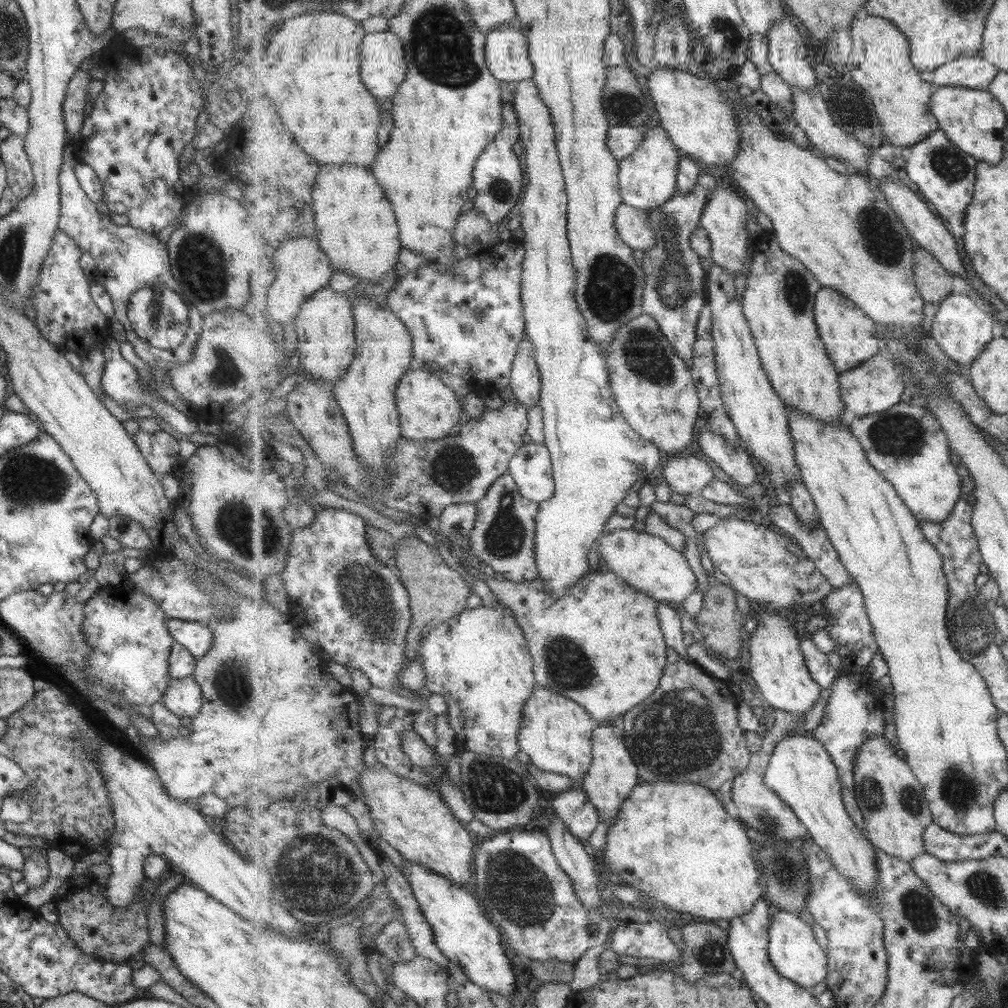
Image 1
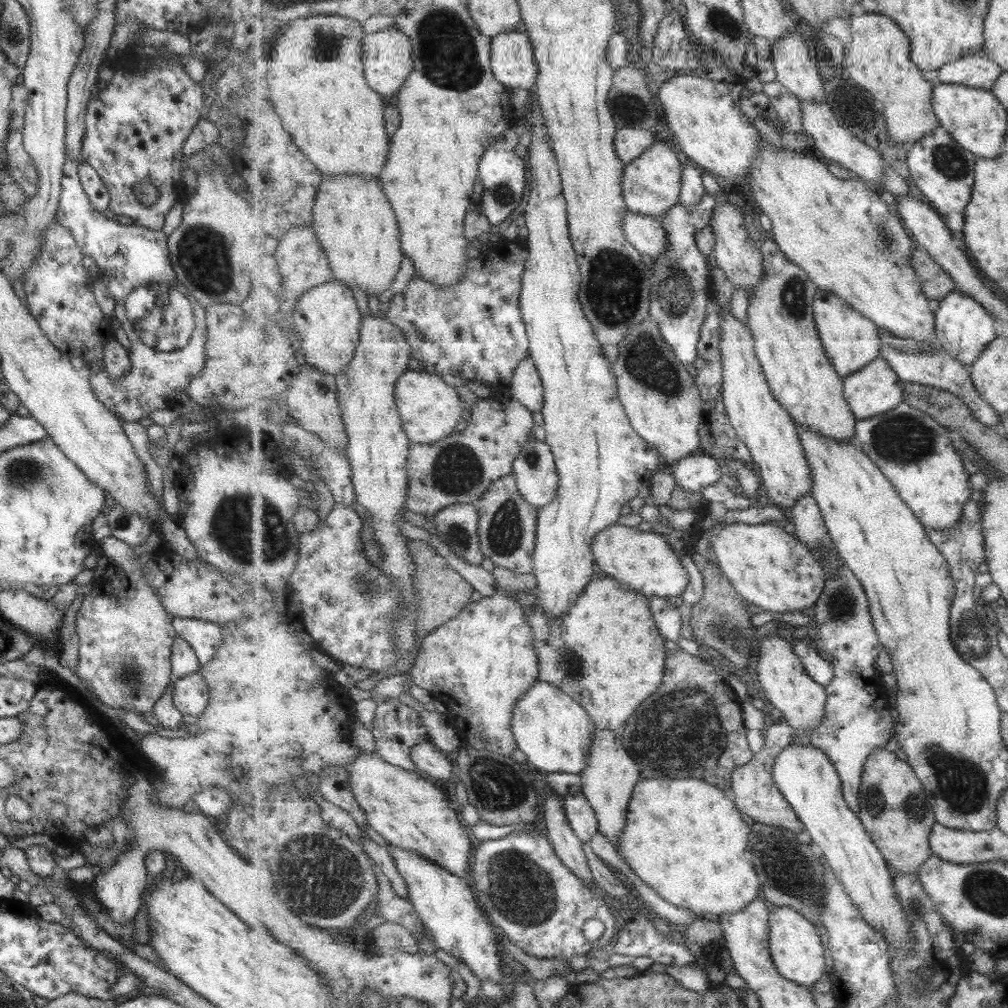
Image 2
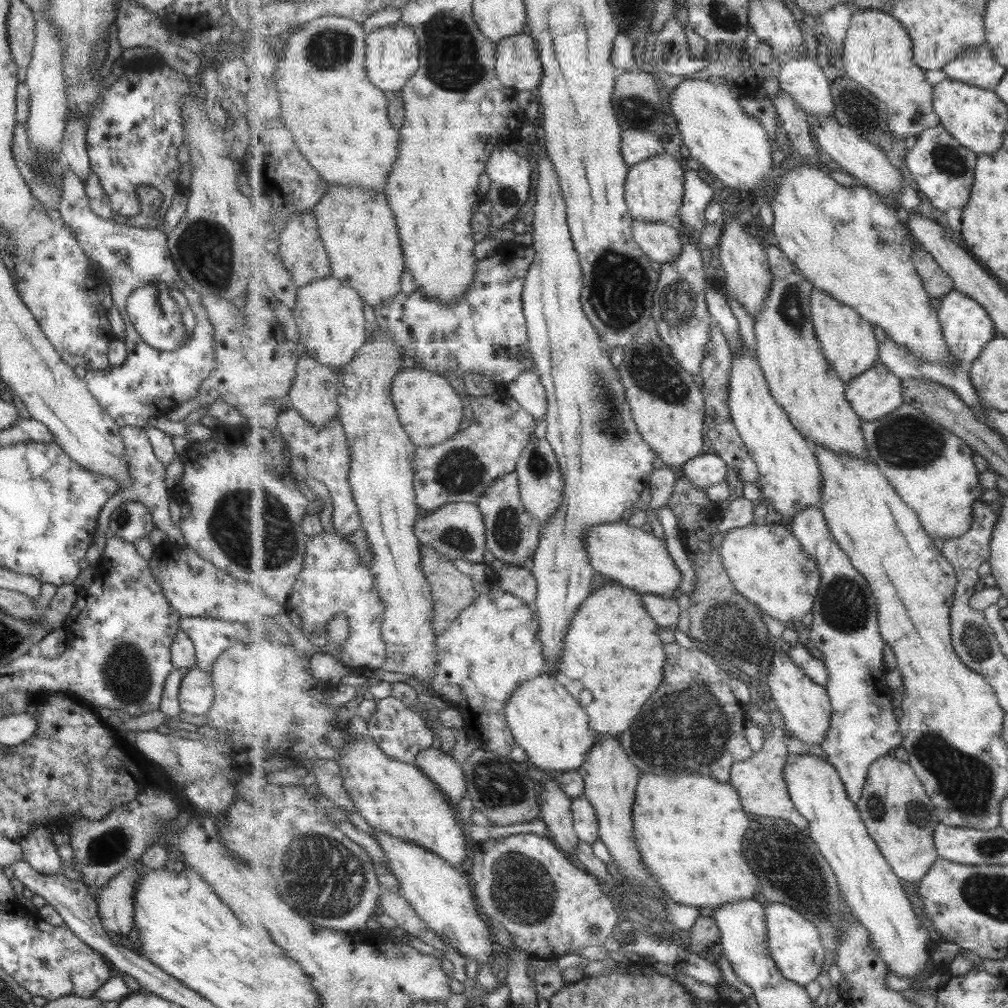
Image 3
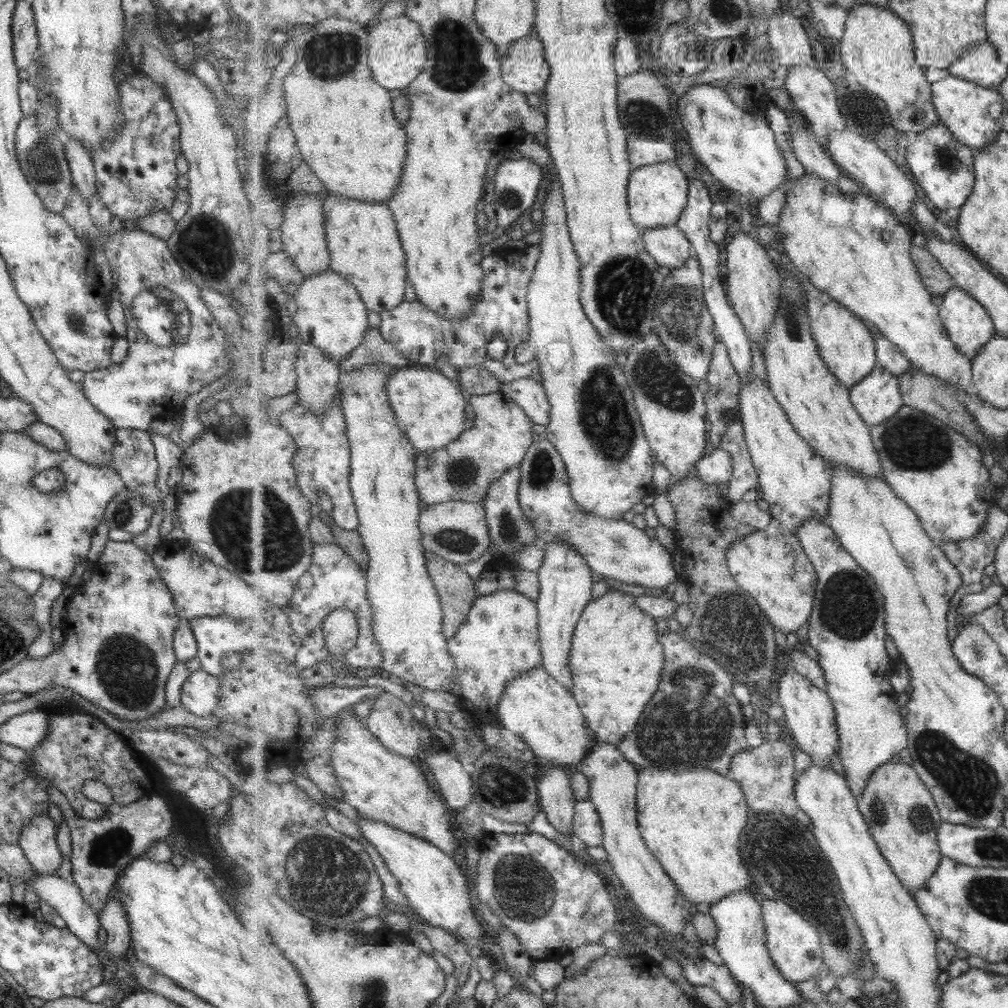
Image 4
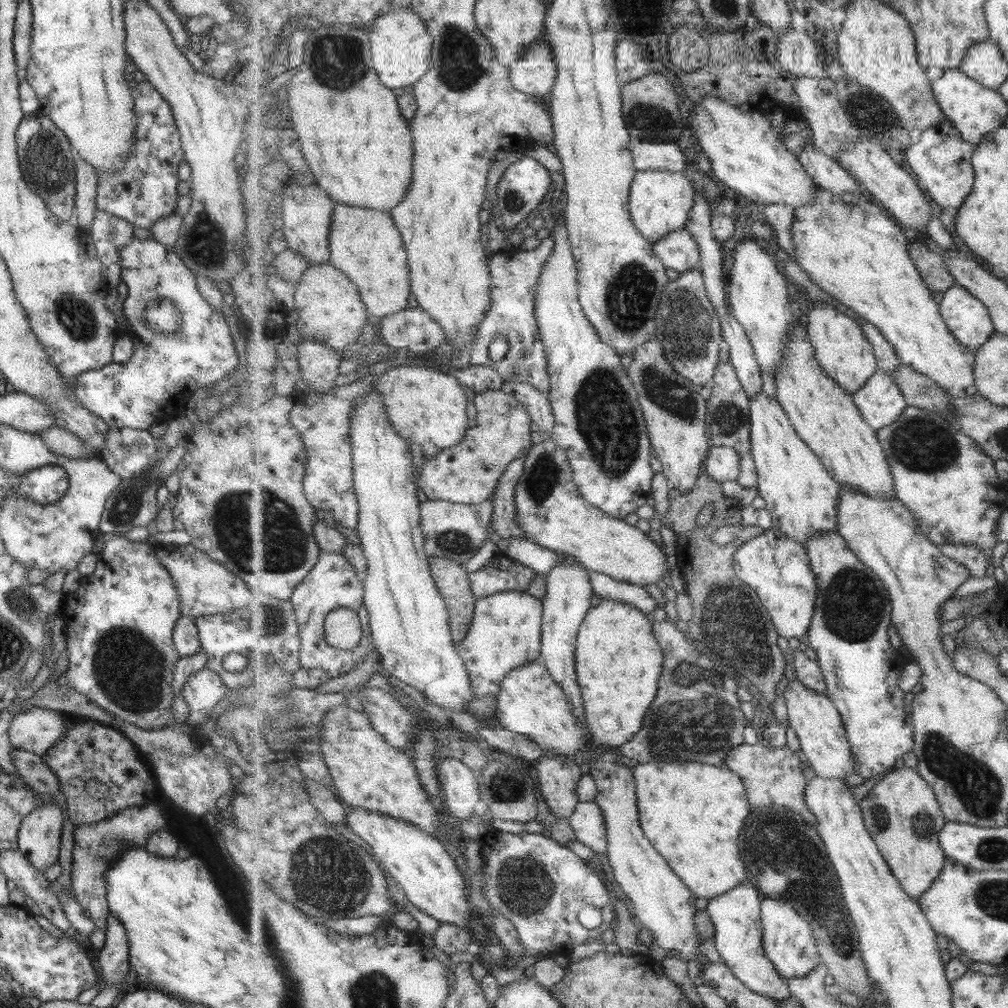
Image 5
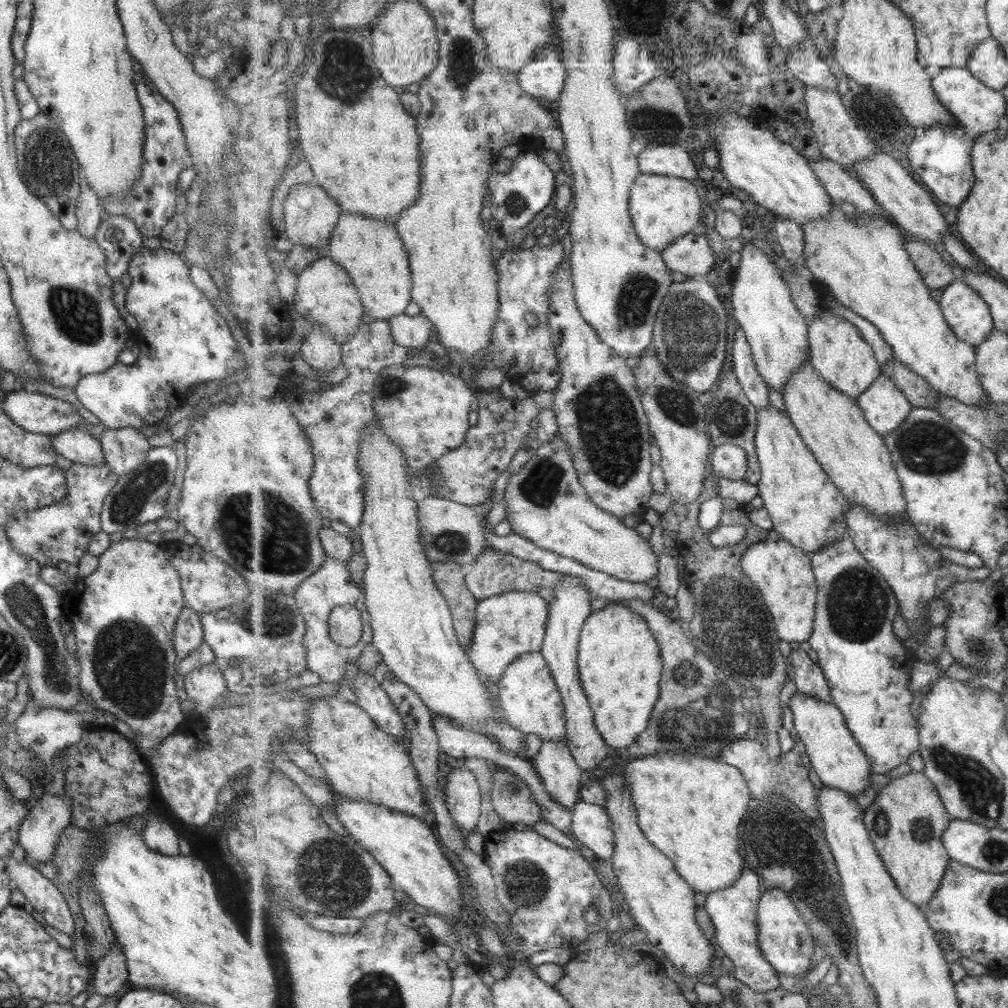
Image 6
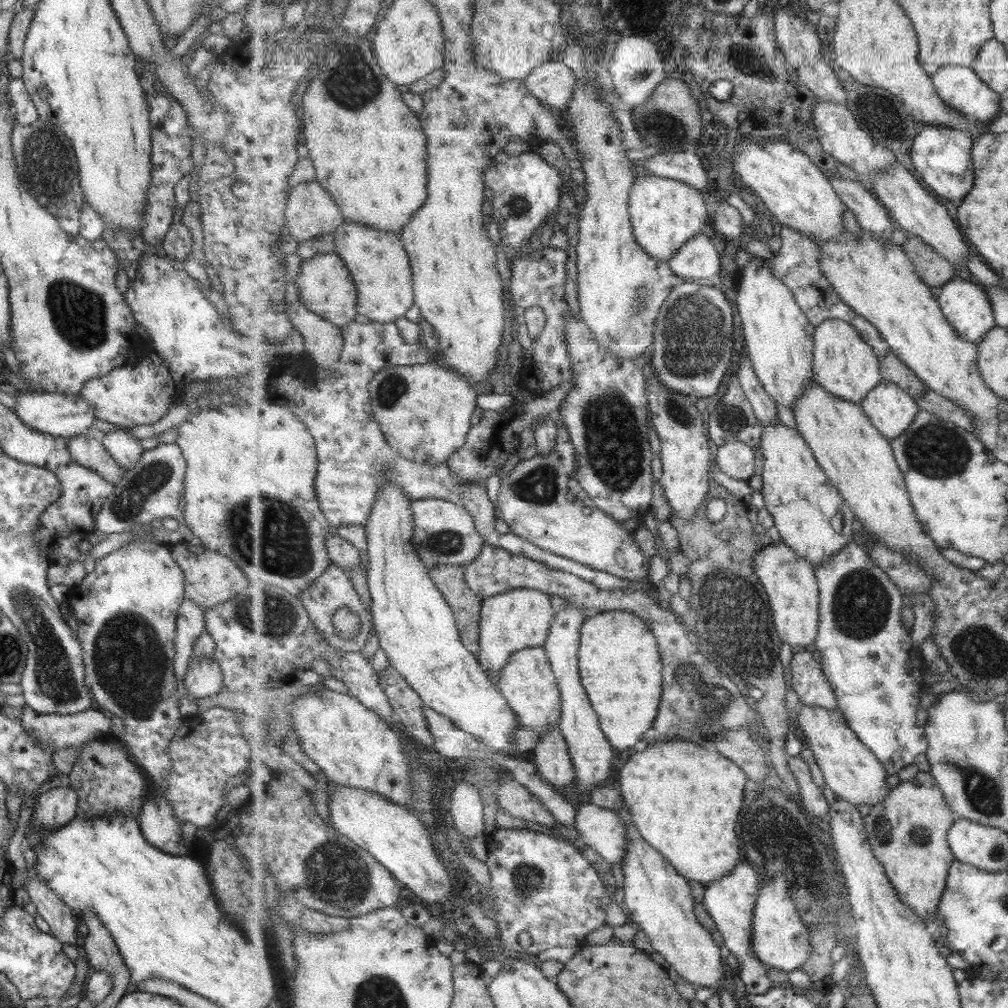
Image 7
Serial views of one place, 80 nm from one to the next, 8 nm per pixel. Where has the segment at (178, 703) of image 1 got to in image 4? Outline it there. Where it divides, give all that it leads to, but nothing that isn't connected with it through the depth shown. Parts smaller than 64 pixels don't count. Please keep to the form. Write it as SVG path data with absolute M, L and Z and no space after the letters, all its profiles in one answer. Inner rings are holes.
M199 668L182 682L180 703L192 715L207 717L212 714L219 700L218 696L218 679Z

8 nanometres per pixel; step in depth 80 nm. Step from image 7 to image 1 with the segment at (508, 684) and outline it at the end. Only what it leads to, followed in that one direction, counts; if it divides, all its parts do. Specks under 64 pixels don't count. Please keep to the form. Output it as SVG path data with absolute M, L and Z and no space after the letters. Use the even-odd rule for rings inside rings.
M537 686L527 701L523 718L518 741L531 762L541 770L565 774L581 783L594 762L593 731L600 722L590 715L586 707L575 702L575 699L542 686Z

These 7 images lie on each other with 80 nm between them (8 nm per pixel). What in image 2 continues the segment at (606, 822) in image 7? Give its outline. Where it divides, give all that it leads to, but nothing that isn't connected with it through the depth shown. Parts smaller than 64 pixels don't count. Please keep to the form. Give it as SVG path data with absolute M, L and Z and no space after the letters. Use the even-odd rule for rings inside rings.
M582 792L564 797L562 803L571 828L582 841L589 842L600 832L598 815Z

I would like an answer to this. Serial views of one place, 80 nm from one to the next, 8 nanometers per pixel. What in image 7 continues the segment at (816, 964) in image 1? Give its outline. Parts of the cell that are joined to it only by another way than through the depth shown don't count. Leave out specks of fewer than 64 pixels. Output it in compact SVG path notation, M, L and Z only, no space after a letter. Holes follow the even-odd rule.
M779 874L779 878L771 878L771 880L763 879L757 896L752 947L758 959L761 959L767 966L785 972L801 969L810 960L813 944L810 941L810 928L798 913L785 874Z

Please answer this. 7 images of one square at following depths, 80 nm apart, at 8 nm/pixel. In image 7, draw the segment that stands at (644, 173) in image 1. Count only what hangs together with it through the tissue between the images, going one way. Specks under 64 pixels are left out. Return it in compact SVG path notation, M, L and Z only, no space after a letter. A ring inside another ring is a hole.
M646 174L636 177L630 194L630 219L639 244L659 261L670 258L707 224L707 204L703 193L686 182Z

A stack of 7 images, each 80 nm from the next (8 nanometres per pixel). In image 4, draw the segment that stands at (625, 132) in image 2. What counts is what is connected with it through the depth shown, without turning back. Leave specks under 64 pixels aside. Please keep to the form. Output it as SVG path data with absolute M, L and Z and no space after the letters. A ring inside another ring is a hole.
M630 133L628 141L631 165L634 168L653 166L663 162L676 164L677 152L670 142Z

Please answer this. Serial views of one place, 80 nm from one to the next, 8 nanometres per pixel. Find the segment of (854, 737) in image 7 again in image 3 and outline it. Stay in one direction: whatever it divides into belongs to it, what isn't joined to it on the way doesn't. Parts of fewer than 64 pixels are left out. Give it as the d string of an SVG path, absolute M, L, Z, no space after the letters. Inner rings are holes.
M777 651L772 656L768 672L770 688L777 710L783 715L785 726L797 739L821 746L831 728L832 704L826 687L816 683L789 654Z

